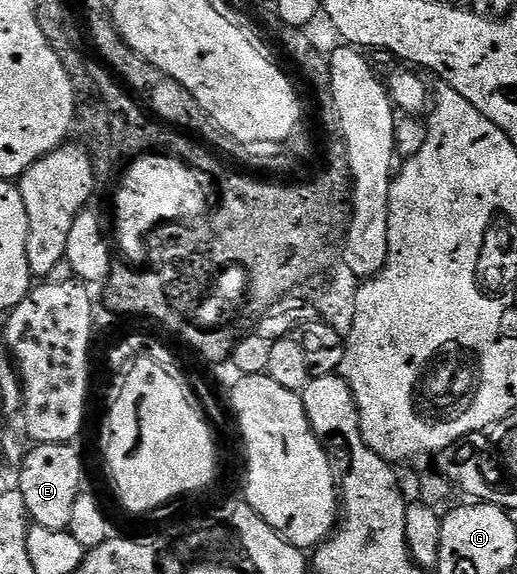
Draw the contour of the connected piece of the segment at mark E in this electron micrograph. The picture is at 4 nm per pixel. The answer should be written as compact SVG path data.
M34 444L26 457L21 457L22 465L18 468L16 488L24 496L27 514L34 524L48 530L69 529L72 522L72 505L79 492L83 491L82 456L69 444Z

